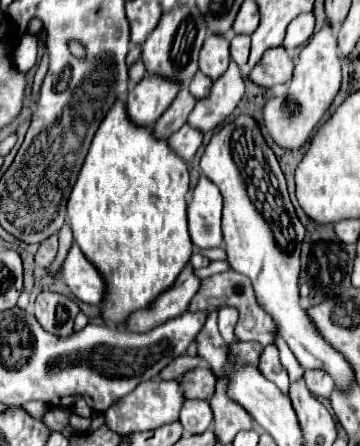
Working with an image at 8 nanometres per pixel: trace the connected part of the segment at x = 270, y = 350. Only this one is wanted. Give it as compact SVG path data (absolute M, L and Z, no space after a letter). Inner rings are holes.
M266 345L264 347L264 353L260 357L260 373L278 385L278 389L282 393L288 395L288 387L290 387L290 379L288 379L288 371L282 367L280 363L280 357L278 357L278 349L274 345Z

